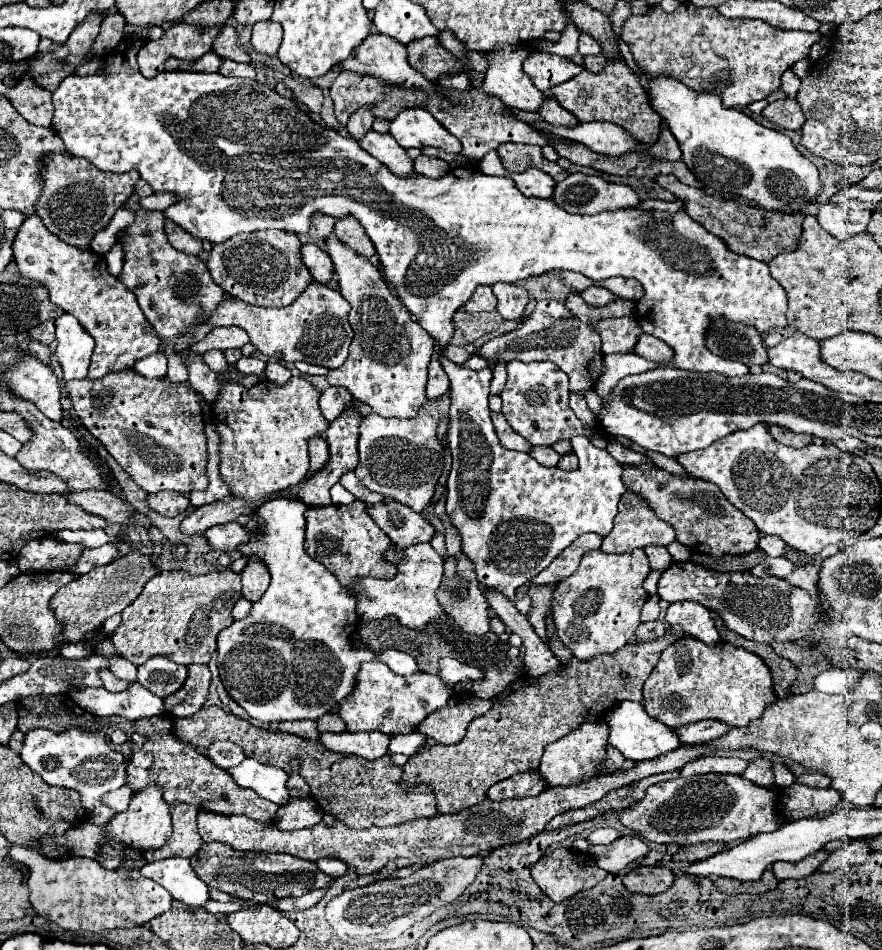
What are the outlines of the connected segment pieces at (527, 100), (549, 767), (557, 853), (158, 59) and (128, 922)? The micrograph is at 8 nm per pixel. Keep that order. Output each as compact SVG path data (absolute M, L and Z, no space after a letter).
M499 46L499 48L493 48L491 52L483 52L483 56L489 62L485 82L483 82L483 92L499 96L509 108L537 112L545 94L531 84L531 80L525 76L525 72L521 68L521 62L529 52L531 52L531 46L519 46L519 48L517 46Z
M587 722L587 724L583 724L583 728L577 728L575 732L563 736L561 740L557 740L545 748L539 772L549 782L549 786L567 786L567 784L585 780L587 776L599 776L601 772L597 772L595 768L605 758L605 744L607 744L607 724L605 722Z
M559 848L559 850L553 850L549 856L543 856L531 868L531 876L537 882L537 886L543 890L545 896L549 896L553 902L563 902L581 890L593 888L599 880L603 880L607 876L607 872L595 864L595 856L585 854L585 852L571 852L567 848Z
M179 22L165 30L163 38L149 40L139 56L139 68L145 78L155 78L161 72L167 72L165 62L169 58L177 58L183 62L195 62L209 50L213 50L213 42L219 36L221 28L195 28L193 24Z
M11 844L11 860L29 866L29 902L39 916L49 918L57 926L73 932L115 930L143 926L151 918L171 908L171 896L153 880L139 876L139 870L107 872L93 858L63 858L47 860L31 848Z

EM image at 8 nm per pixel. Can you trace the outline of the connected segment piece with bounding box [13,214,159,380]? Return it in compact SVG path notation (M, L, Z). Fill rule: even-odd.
M27 216L13 244L15 262L19 272L43 284L49 290L51 302L61 306L65 312L73 314L79 324L95 338L95 352L89 366L91 380L103 378L109 372L119 372L133 368L135 360L141 356L151 356L159 352L159 336L153 326L143 316L137 298L127 290L115 276L107 272L105 260L93 250L79 250L43 228L39 216Z

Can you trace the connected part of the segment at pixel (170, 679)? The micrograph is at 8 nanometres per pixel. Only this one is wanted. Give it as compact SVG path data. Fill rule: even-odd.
M153 656L151 660L147 660L147 664L139 666L137 682L159 698L167 698L177 690L181 690L185 680L187 666L165 660L163 656Z

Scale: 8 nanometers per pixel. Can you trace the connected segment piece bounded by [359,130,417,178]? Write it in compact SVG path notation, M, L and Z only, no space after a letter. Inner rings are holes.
M371 130L369 134L365 134L363 140L359 140L359 144L383 166L387 166L395 176L405 178L417 174L413 168L413 160L407 156L405 148L401 148L397 140L393 140L391 134L377 134Z

